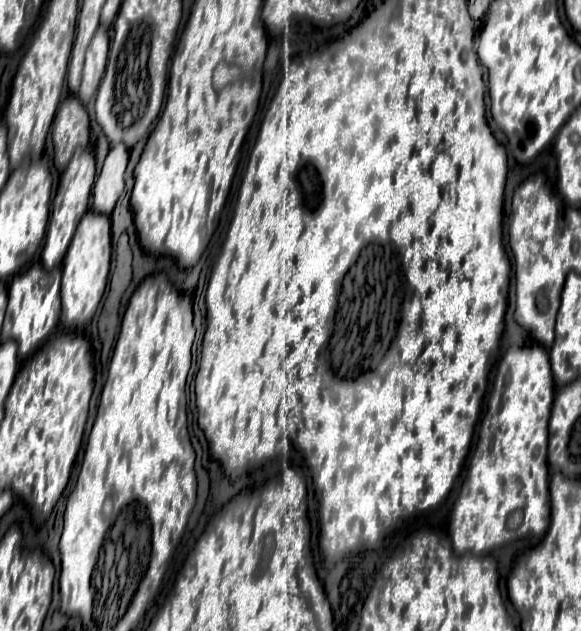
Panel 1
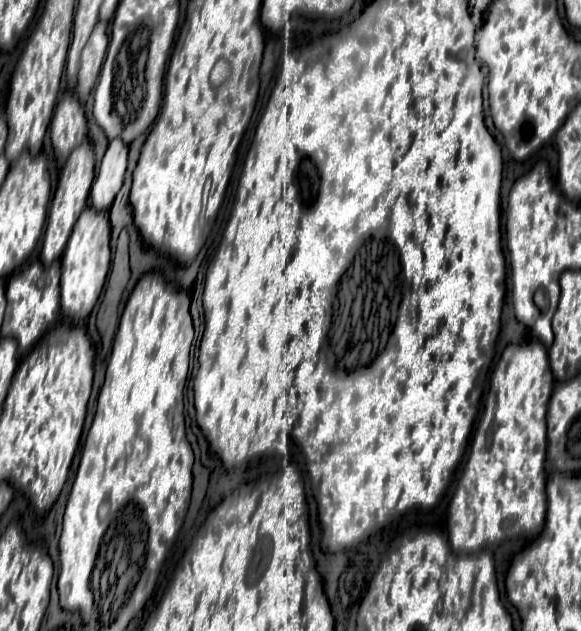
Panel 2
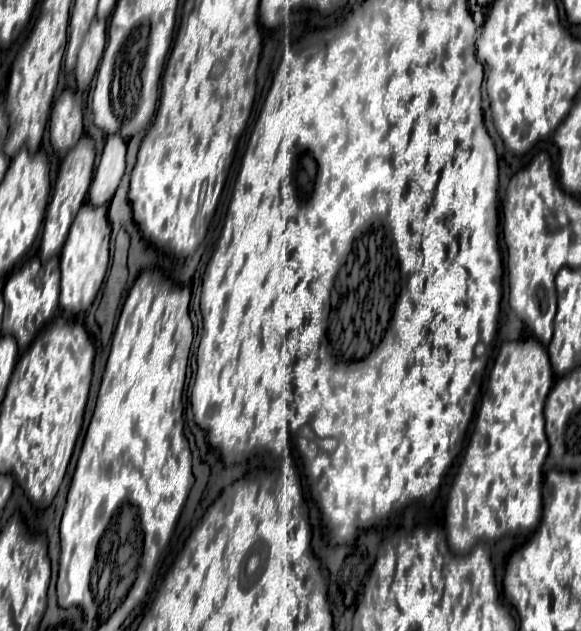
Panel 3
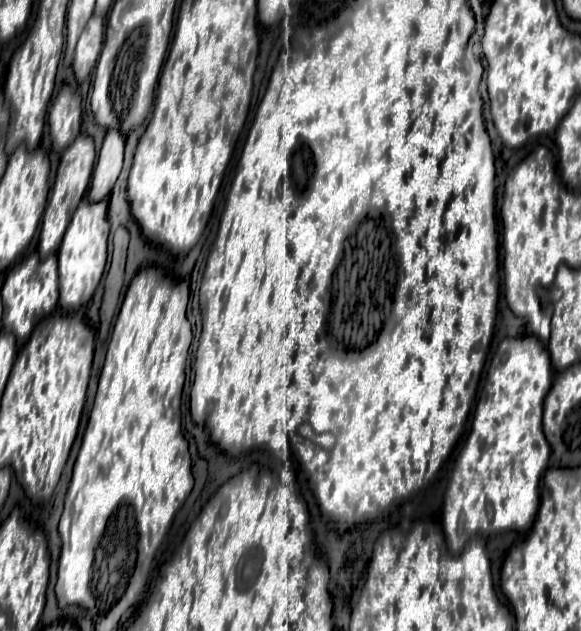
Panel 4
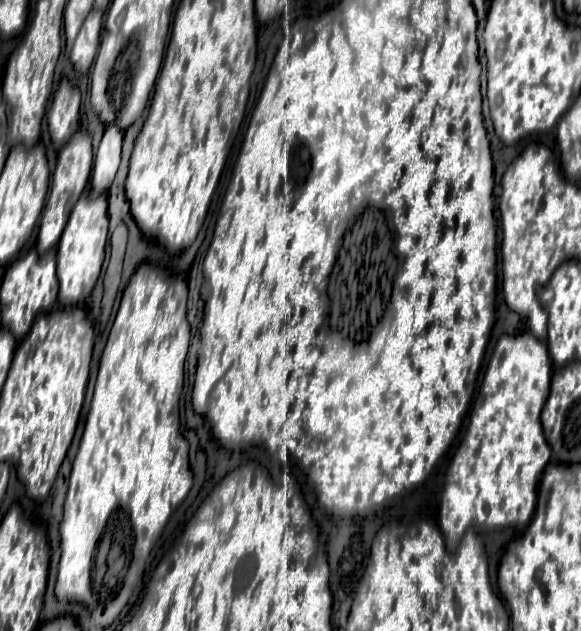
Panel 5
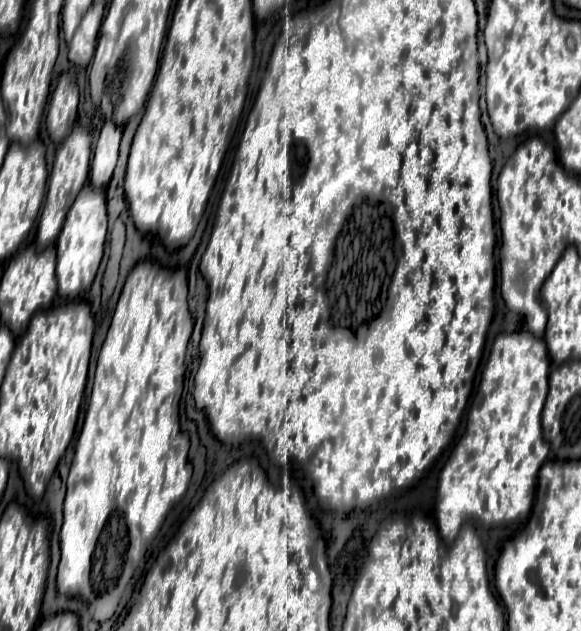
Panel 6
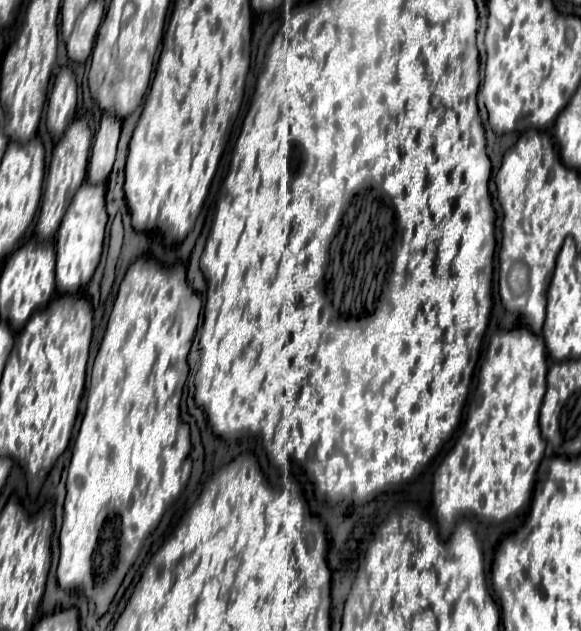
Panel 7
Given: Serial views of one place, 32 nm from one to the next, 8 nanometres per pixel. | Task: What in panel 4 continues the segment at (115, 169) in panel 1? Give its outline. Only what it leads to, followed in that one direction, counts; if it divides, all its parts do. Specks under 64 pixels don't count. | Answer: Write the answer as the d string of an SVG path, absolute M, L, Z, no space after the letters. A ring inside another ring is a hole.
M106 132L102 148L98 152L98 160L92 172L90 182L90 200L104 200L108 198L120 170L122 170L122 158L124 158L124 136L122 132Z

